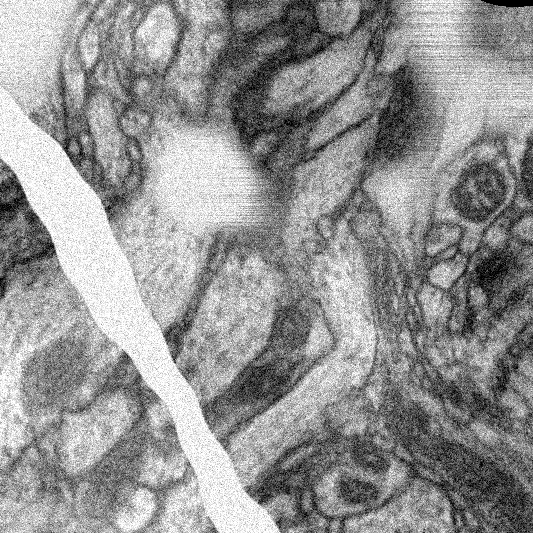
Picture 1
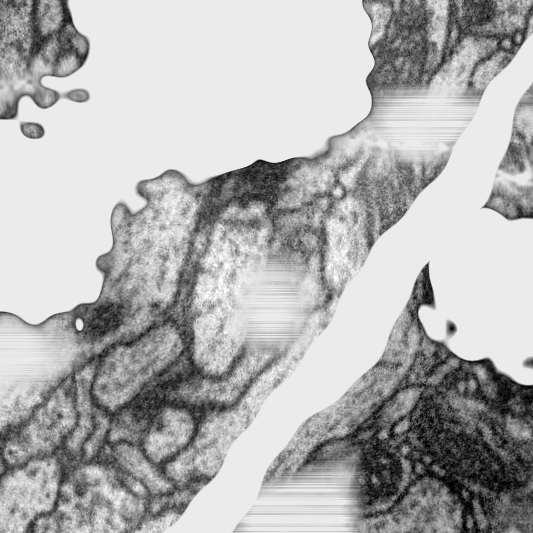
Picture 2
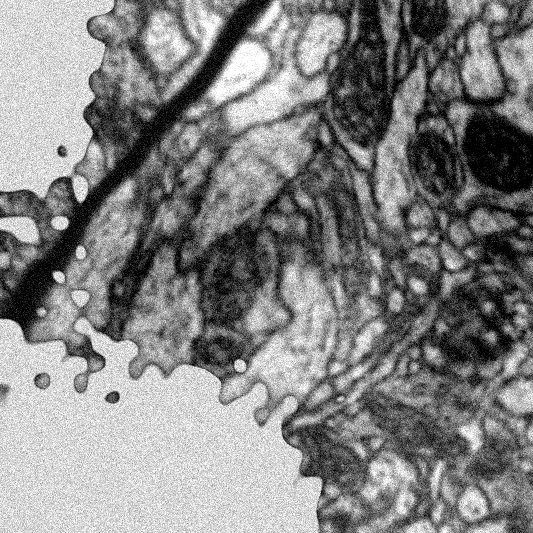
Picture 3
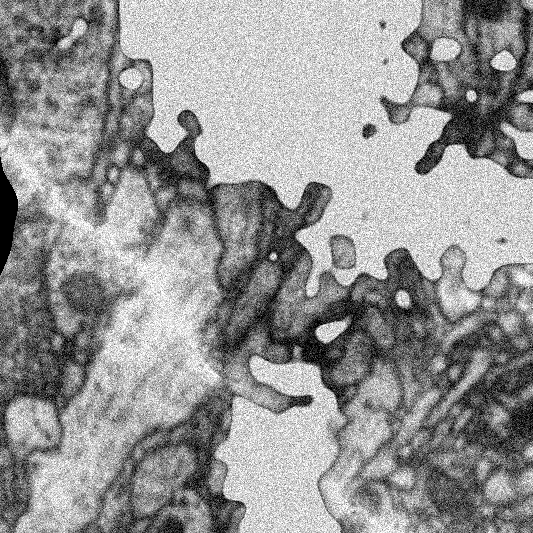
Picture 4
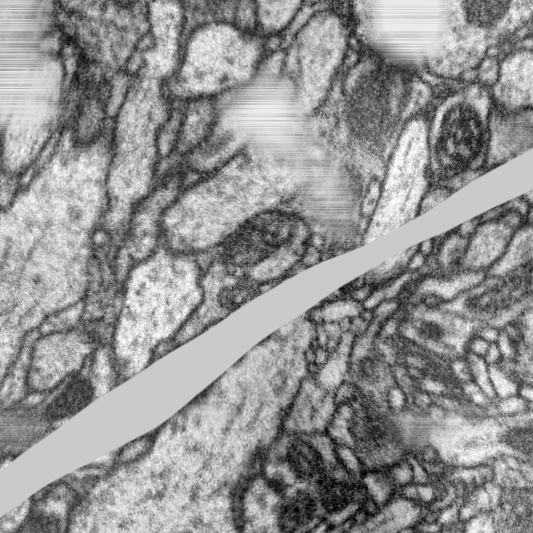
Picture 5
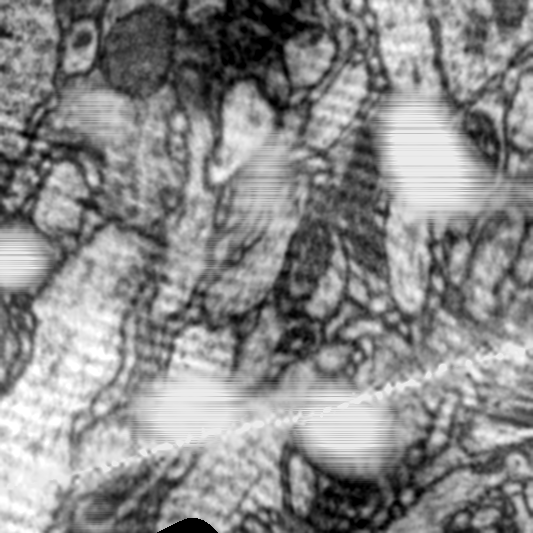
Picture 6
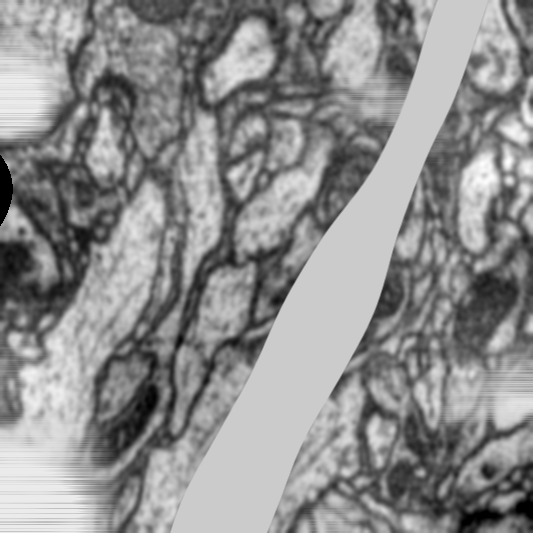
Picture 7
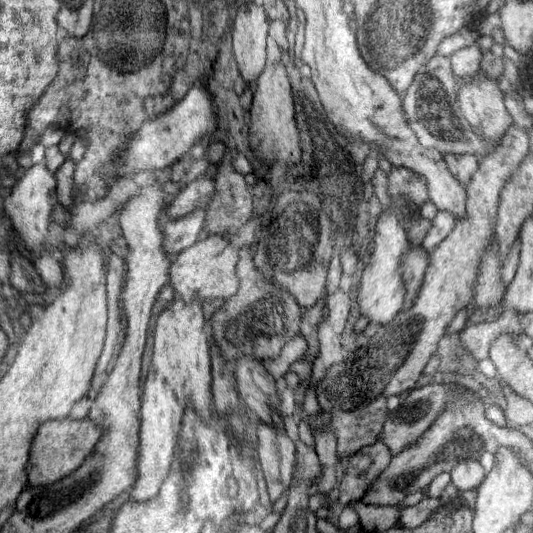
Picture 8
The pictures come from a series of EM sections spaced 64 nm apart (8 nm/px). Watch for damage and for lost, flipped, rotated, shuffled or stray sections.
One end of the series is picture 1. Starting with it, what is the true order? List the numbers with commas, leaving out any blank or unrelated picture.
1, 2, 3, 4, 5, 6, 7, 8

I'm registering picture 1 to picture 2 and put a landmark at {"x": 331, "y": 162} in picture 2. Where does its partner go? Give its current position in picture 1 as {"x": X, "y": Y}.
{"x": 313, "y": 218}

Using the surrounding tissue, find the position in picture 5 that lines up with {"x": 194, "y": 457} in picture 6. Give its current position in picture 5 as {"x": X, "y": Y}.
{"x": 120, "y": 467}

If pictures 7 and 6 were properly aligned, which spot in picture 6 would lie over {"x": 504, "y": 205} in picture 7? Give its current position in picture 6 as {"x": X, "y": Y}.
{"x": 436, "y": 283}

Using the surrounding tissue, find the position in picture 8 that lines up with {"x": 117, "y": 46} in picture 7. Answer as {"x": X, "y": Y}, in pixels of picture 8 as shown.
{"x": 79, "y": 91}

